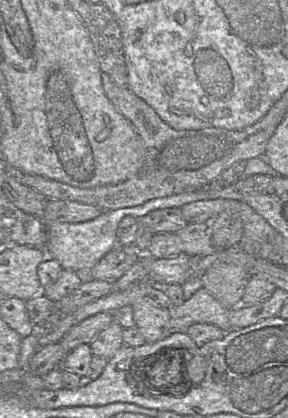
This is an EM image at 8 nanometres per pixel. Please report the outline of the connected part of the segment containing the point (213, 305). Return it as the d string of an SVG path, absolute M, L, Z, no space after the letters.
M204 287L199 289L180 306L168 308L172 329L186 331L194 323L215 325L224 332L231 331L229 309L217 301Z

